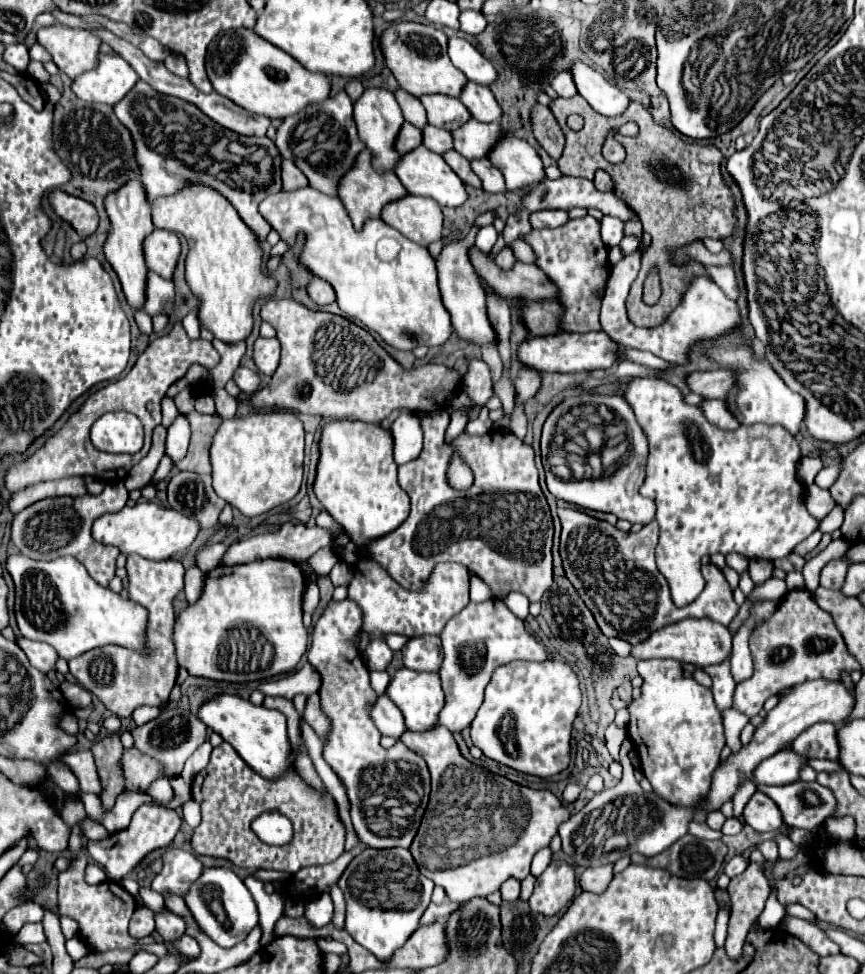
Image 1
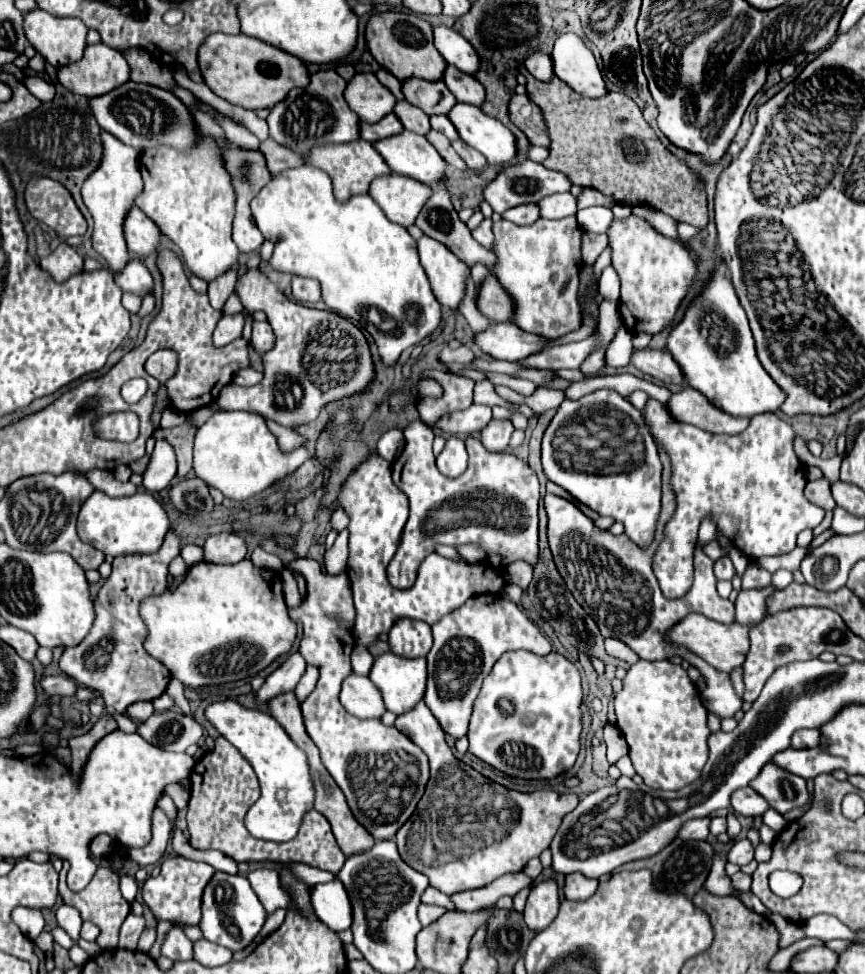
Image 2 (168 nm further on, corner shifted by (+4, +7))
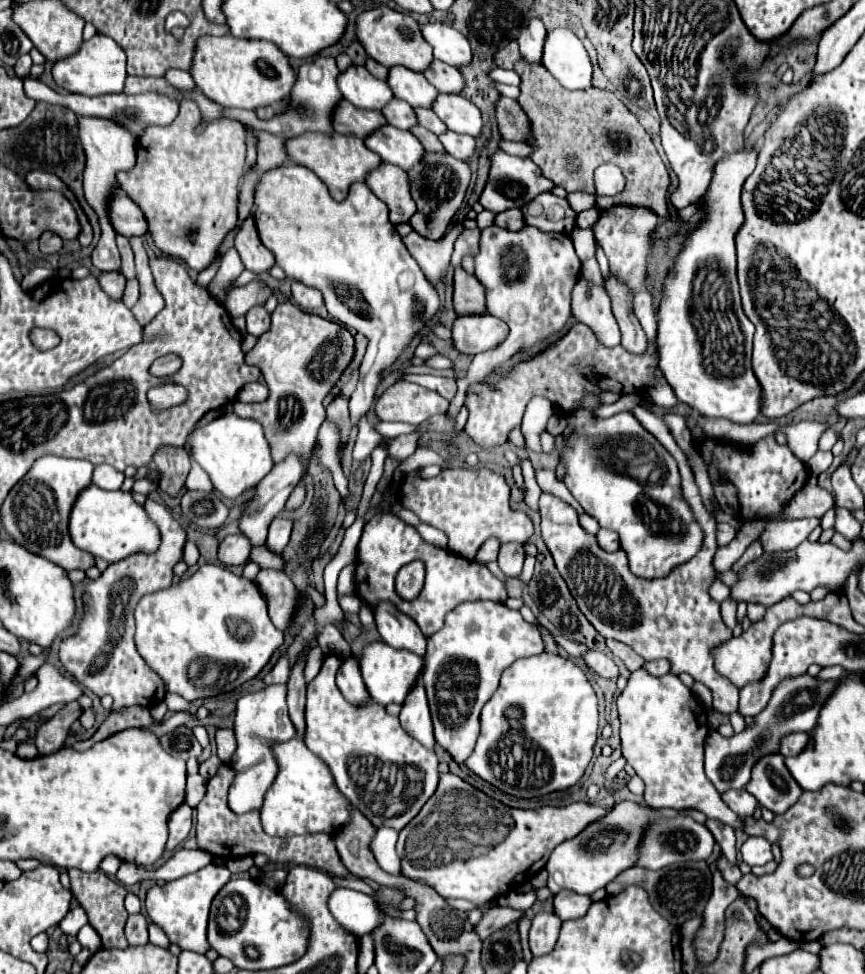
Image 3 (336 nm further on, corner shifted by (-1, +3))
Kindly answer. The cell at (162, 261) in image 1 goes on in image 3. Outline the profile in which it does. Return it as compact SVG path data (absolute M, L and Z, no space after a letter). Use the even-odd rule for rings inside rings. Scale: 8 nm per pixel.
M115 183L107 197L107 217L113 229L125 237L141 237L147 233L147 221L135 201Z

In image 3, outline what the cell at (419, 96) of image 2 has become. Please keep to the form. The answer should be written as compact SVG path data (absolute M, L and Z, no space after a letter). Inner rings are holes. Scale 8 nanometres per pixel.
M399 65L389 69L387 85L397 99L407 101L411 107L431 107L431 101L435 101L439 93L421 73Z

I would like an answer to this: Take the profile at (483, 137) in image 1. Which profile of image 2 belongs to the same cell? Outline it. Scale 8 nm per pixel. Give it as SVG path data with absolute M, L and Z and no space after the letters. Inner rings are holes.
M434 115L434 117L430 117L430 123L432 123L432 129L434 131L440 131L440 133L444 133L450 141L456 141L456 139L460 139L460 135L458 135L458 129L454 127L454 123L446 117L446 115Z

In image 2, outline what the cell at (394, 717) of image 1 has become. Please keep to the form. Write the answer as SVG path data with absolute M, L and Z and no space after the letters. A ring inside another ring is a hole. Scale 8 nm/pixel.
M346 677L346 681L342 683L340 701L350 715L360 719L380 719L386 713L382 693L372 685L368 677Z

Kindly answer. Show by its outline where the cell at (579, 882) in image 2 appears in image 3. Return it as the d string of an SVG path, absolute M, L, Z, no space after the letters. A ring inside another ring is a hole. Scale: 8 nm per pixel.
M561 891L553 899L553 913L561 921L571 921L571 919L583 917L587 913L589 905L591 905L591 899L587 895L579 895L579 893L571 893L571 891Z

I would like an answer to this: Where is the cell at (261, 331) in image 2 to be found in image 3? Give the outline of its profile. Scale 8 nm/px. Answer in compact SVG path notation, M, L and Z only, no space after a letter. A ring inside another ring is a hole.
M263 305L249 309L245 319L247 319L247 333L251 333L255 337L259 337L261 333L265 333L269 329L269 311Z

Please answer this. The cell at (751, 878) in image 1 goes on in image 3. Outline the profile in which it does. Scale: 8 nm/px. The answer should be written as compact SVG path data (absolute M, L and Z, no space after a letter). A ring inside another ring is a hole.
M721 855L721 857L717 859L717 869L721 871L723 879L725 879L729 885L735 885L735 883L737 883L737 879L741 877L741 871L739 871L739 867L731 865L731 863L727 861L727 857L725 857L725 855Z

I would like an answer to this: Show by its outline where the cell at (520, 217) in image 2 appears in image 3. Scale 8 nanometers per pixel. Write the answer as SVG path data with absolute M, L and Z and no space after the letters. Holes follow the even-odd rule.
M505 209L501 213L495 215L495 225L509 229L509 231L519 231L523 229L523 215L519 213L519 209Z

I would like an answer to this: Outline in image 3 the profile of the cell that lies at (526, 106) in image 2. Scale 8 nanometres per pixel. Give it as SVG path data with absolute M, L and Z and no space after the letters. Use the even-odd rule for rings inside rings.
M499 97L499 101L495 103L495 117L497 117L497 127L503 139L509 139L509 141L529 139L531 135L529 119L515 99Z

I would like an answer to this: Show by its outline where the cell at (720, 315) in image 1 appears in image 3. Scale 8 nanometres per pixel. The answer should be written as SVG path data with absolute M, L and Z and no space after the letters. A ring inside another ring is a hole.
M613 205L609 209L599 211L599 219L593 225L593 235L597 243L603 247L609 267L617 277L623 277L627 285L631 285L631 291L637 293L645 281L643 269L645 269L645 259L651 249L651 235L655 231L655 225L659 223L657 215L647 209L647 207L637 207L637 205Z

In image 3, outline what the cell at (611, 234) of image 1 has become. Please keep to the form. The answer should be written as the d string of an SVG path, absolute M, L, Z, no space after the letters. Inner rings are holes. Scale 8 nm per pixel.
M585 209L585 211L581 211L579 215L577 215L577 227L581 227L581 229L587 229L587 227L591 227L595 221L599 219L599 211L597 209Z

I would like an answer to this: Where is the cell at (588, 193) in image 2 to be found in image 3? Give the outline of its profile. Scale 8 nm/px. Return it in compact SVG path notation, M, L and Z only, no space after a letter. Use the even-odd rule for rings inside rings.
M567 193L567 203L571 205L573 211L583 211L583 209L589 209L589 207L595 207L591 197L587 193Z

